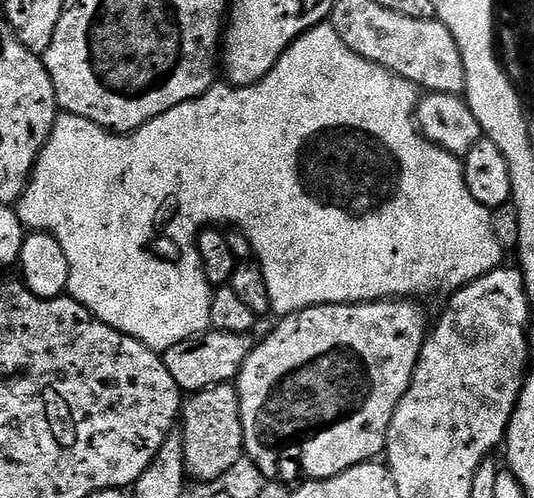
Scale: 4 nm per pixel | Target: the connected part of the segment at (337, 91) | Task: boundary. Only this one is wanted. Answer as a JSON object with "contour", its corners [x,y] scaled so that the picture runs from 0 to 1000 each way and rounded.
{"contour":[[[601,48],[551,78],[509,143],[487,165],[474,173],[406,169],[378,195],[333,209],[333,217],[318,217],[318,225],[281,241],[243,269],[193,261],[154,233],[114,227],[97,271],[71,313],[67,335],[60,339],[60,359],[37,396],[37,446],[54,464],[97,470],[101,482],[116,490],[116,506],[124,506],[124,522],[131,522],[125,588],[137,602],[191,643],[191,651],[257,679],[294,707],[315,703],[326,691],[341,691],[341,683],[380,671],[395,657],[393,610],[401,582],[386,562],[369,494],[375,464],[395,454],[449,460],[468,480],[478,524],[494,540],[498,570],[506,578],[509,631],[517,635],[627,606],[757,602],[779,594],[772,590],[809,590],[815,582],[852,586],[921,542],[938,540],[942,526],[936,524],[948,516],[948,504],[933,490],[933,474],[925,474],[921,424],[895,410],[895,402],[880,394],[880,378],[873,378],[867,323],[856,311],[820,297],[788,269],[779,249],[781,211],[783,175],[777,169],[749,157],[734,141],[721,141],[717,133],[670,112],[648,96],[640,72],[633,72],[624,52]]]}

